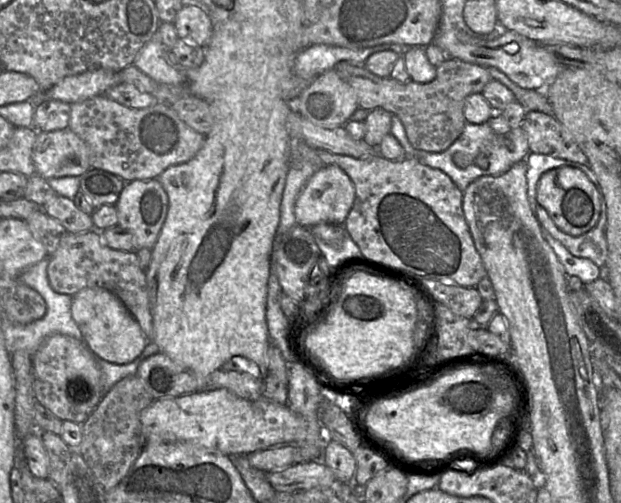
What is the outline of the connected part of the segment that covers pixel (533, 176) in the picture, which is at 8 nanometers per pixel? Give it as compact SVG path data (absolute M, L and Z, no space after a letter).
M529 152L525 159L525 163L527 166L527 197L533 214L536 213L536 205L538 204L536 190L540 177L543 173L561 166L575 167L583 171L590 179L590 181L595 185L599 197L602 197L602 195L604 195L598 178L593 170L589 167L589 165L584 165L562 158L552 157L550 155L536 154L533 152Z

